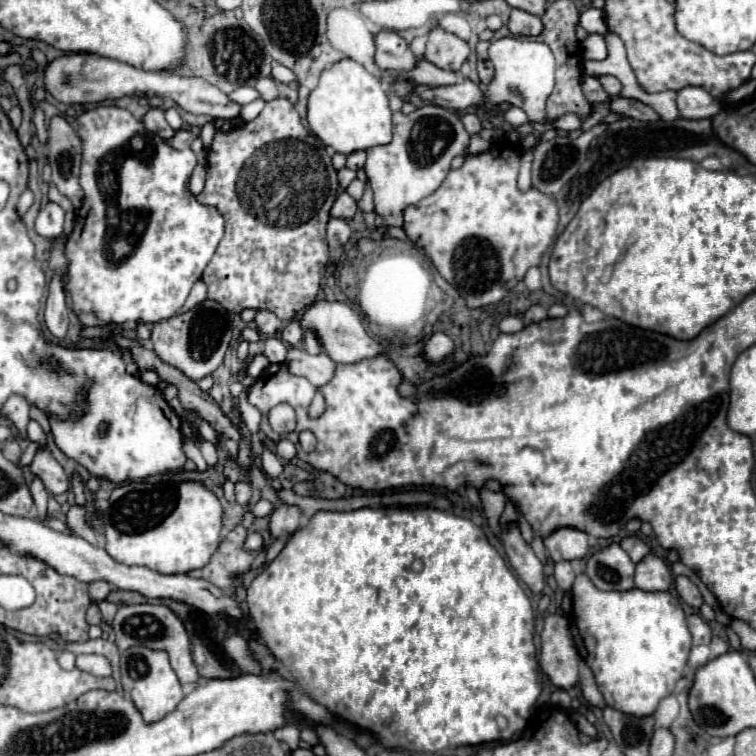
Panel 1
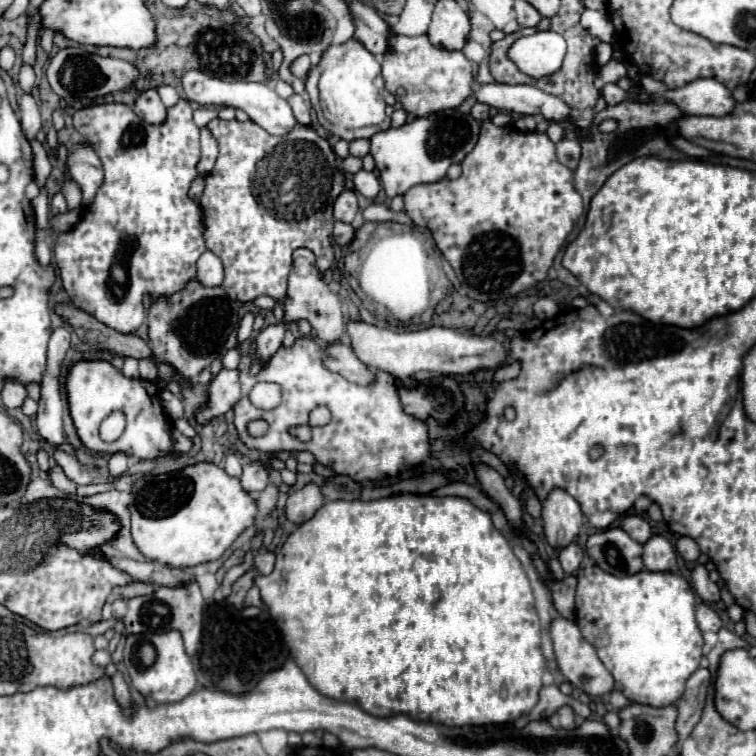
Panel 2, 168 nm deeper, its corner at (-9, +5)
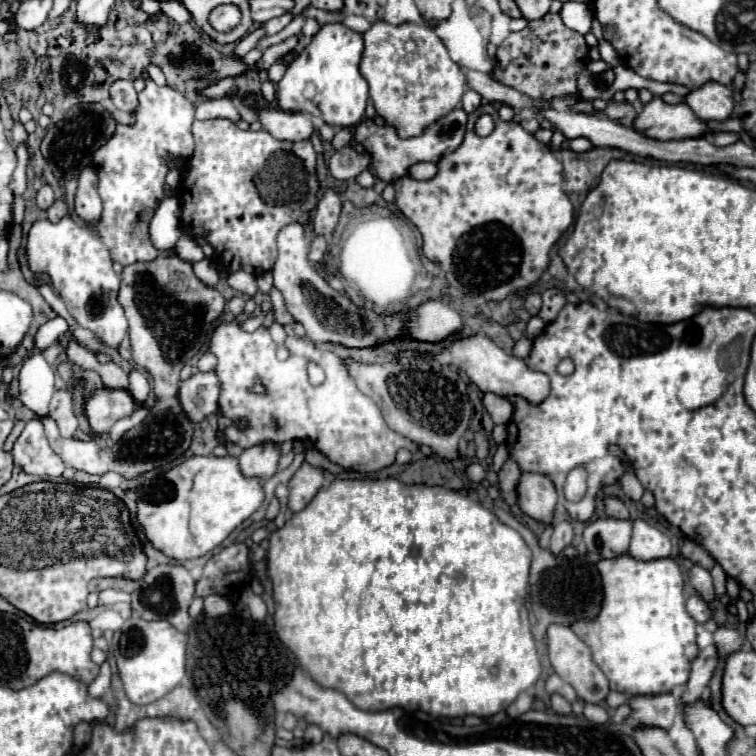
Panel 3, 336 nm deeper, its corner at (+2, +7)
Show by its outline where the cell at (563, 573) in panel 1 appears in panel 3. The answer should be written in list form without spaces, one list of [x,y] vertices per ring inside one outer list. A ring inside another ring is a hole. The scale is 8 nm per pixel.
[[[570,522],[556,524],[554,534],[552,534],[552,540],[550,540],[550,550],[552,552],[562,552],[568,544],[572,544],[572,536],[574,536],[574,532],[572,532]]]

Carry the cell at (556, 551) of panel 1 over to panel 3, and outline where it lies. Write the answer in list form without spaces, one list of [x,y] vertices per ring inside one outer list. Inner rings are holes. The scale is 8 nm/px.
[[[522,474],[518,484],[518,506],[522,508],[522,512],[548,526],[554,520],[556,504],[558,492],[548,476]]]

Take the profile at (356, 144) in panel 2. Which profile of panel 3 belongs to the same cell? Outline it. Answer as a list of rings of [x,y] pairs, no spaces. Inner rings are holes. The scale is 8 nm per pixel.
[[[340,128],[340,130],[336,130],[332,146],[334,146],[334,150],[342,150],[344,146],[350,144],[350,140],[352,140],[352,132],[348,128]]]

